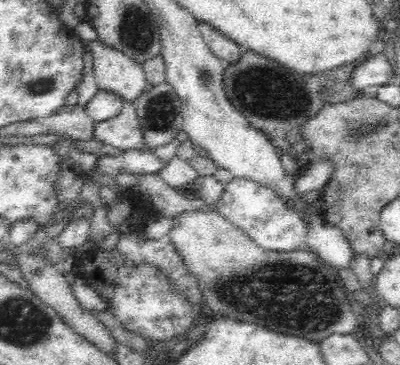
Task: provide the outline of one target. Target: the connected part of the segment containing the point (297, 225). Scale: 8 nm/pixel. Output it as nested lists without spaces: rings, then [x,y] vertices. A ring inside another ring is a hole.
[[[233,177],[222,185],[221,196],[218,202],[214,203],[215,211],[224,217],[224,220],[245,231],[256,245],[278,253],[290,253],[306,247],[307,229],[299,211],[284,205],[285,201],[273,189],[244,177]]]

